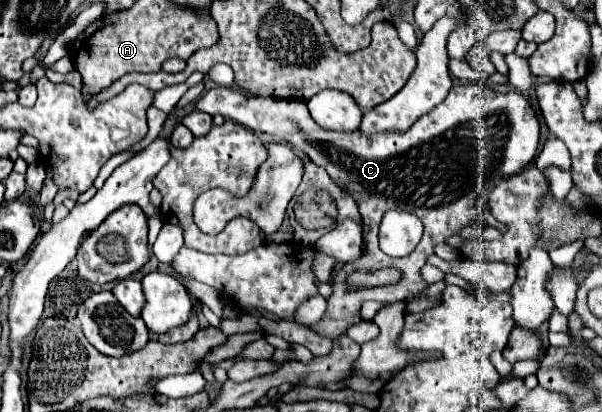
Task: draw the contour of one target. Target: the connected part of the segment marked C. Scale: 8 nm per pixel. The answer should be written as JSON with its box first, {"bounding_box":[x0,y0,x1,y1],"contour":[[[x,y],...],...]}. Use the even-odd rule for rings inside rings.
{"bounding_box":[195,84,539,340],"contour":[[[479,84],[453,86],[447,98],[431,112],[421,116],[405,134],[383,132],[369,138],[361,132],[341,134],[321,128],[311,118],[307,102],[303,100],[251,96],[243,94],[239,88],[211,88],[197,100],[195,108],[211,116],[221,114],[223,118],[229,118],[245,128],[291,144],[297,152],[307,154],[311,162],[325,168],[327,174],[355,198],[365,228],[365,252],[355,262],[343,264],[335,270],[331,282],[333,292],[327,298],[327,310],[323,318],[315,326],[311,326],[313,332],[331,340],[343,336],[349,326],[363,322],[359,310],[365,300],[405,302],[419,298],[423,290],[429,288],[419,270],[425,264],[427,256],[433,254],[435,244],[443,242],[447,236],[453,236],[469,222],[477,220],[477,184],[521,172],[535,156],[539,144],[539,122],[529,100],[519,92],[495,94]],[[393,208],[417,214],[425,226],[421,244],[403,260],[391,260],[389,256],[383,256],[377,246],[379,220],[383,218],[385,210]],[[387,266],[395,266],[403,272],[399,284],[369,288],[363,292],[347,292],[347,288],[343,288],[347,272],[379,270]]]}

